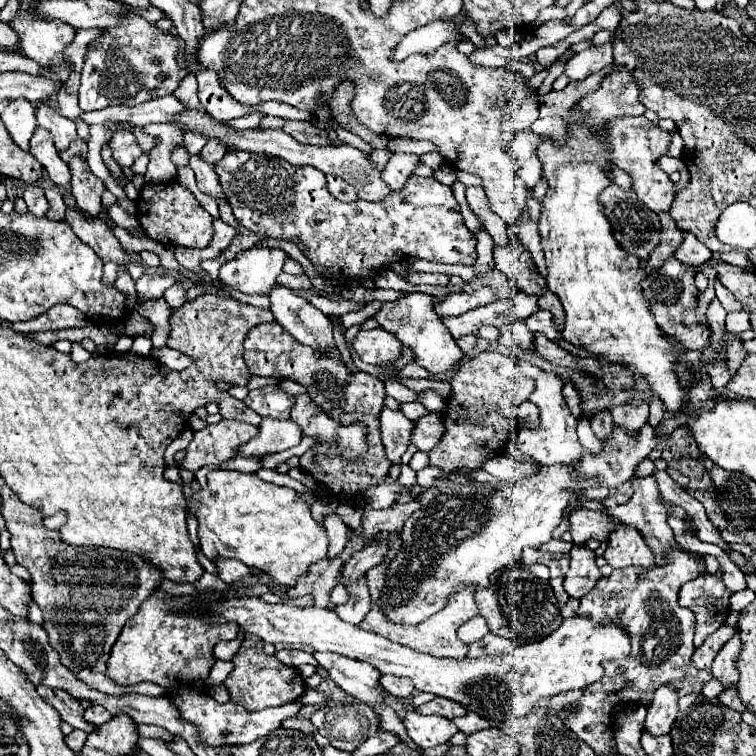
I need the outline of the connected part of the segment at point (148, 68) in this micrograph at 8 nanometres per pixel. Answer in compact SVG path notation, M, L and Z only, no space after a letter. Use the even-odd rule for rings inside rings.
M128 16L122 26L108 28L104 36L94 42L94 50L86 54L80 84L80 108L90 112L112 104L138 106L148 98L172 94L186 76L186 70L176 64L176 54L178 42L174 36L160 32L140 16Z

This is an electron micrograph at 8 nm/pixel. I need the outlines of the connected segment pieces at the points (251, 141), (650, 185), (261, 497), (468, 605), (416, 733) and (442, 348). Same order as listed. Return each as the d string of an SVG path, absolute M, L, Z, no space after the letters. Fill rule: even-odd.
M190 110L184 112L180 118L180 124L184 128L192 128L198 132L206 132L208 138L218 138L222 140L226 146L234 146L236 150L248 150L248 152L262 152L262 154L272 154L278 156L294 166L314 166L318 170L322 170L324 174L332 174L336 178L346 180L350 186L356 188L358 196L362 200L382 200L390 190L388 186L384 186L382 180L382 172L374 166L374 162L368 158L368 154L364 154L362 150L342 144L342 146L308 146L308 144L300 144L296 140L290 138L290 134L282 132L282 130L244 130L244 132L234 132L230 126L226 124L218 124L214 118L208 118L202 110Z
M638 116L612 120L608 124L608 130L600 132L598 136L602 142L612 144L612 162L632 176L632 190L636 192L640 202L644 202L644 206L656 214L668 212L674 199L674 183L668 174L654 166L654 162L668 153L671 134L662 130L658 124L646 120L644 116Z
M214 470L208 474L208 486L204 490L198 490L190 502L188 510L192 510L198 516L198 538L202 552L214 560L216 556L224 558L236 558L244 562L246 566L256 566L264 570L274 584L280 586L294 586L296 578L306 574L308 566L328 552L328 536L324 532L324 526L316 522L310 514L310 504L292 488L276 486L270 482L260 480L256 474L236 472L236 470Z
M384 562L384 564L378 564L372 570L368 570L372 610L370 610L370 614L366 614L360 628L368 630L368 632L376 632L376 634L380 634L380 636L384 636L384 638L388 638L392 642L404 644L404 646L408 646L408 648L412 648L416 652L424 652L424 654L430 654L430 656L436 656L436 658L458 658L458 660L466 658L468 646L462 640L458 640L456 630L466 620L478 616L478 608L476 608L476 602L474 602L474 588L464 586L464 590L458 590L456 594L452 594L452 598L448 598L448 606L444 606L444 610L432 614L432 618L428 618L428 620L424 620L424 622L416 624L416 626L400 626L400 624L388 622L388 618L382 614L382 610L378 606L378 600L380 600L380 594L384 590L384 582L386 582L388 566L390 566L390 562Z
M416 710L408 712L402 722L406 726L408 736L422 750L434 748L434 746L450 740L458 732L458 728L456 728L456 724L452 720L440 718L436 714L434 716L424 716L424 714L418 714Z
M412 292L406 298L398 298L394 302L384 302L382 308L372 316L380 328L390 330L396 338L414 352L414 362L430 370L430 374L440 374L454 368L462 360L462 350L456 346L454 338L448 334L448 328L436 318L434 302L430 294Z

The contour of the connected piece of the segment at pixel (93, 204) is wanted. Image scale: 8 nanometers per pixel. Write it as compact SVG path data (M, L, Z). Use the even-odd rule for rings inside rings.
M80 154L72 156L68 160L68 166L72 170L70 192L76 198L76 208L80 208L88 216L96 216L102 208L102 204L100 204L100 196L104 190L102 180L92 174L86 158Z

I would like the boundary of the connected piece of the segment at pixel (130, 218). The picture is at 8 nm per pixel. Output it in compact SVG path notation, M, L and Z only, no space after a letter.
M112 204L112 206L108 206L108 214L110 214L110 220L112 220L116 226L126 228L128 232L136 232L136 230L140 228L138 218L136 218L134 214L126 212L120 204Z

